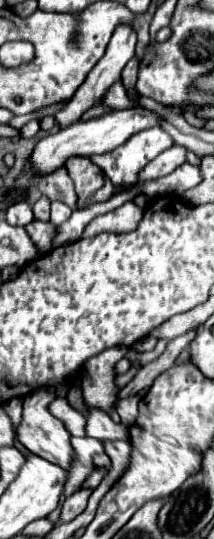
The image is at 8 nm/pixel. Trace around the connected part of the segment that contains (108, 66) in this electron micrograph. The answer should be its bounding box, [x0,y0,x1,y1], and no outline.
[55,25,137,127]

